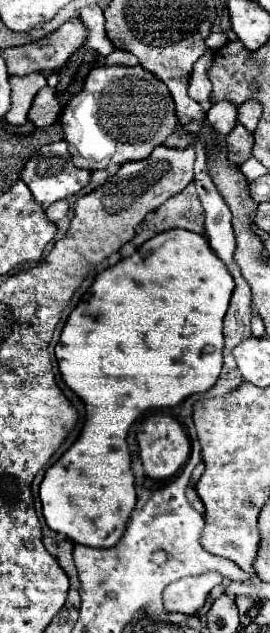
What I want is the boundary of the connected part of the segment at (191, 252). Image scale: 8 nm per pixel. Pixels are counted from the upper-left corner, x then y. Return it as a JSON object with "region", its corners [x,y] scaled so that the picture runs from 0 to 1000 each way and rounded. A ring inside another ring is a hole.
{"region":[[[630,362],[630,365],[585,368],[578,374],[548,378],[496,403],[437,412],[430,419],[415,419],[415,422],[400,422],[400,425],[385,425],[385,428],[370,428],[356,434],[356,441],[333,450],[319,469],[259,494],[259,501],[252,501],[252,507],[244,507],[230,526],[222,526],[222,539],[207,545],[207,567],[215,567],[215,583],[222,583],[230,602],[244,605],[252,615],[267,615],[311,633],[319,665],[311,665],[304,684],[281,694],[281,700],[170,744],[170,750],[163,750],[163,757],[148,763],[156,810],[163,810],[163,820],[170,820],[170,829],[193,839],[237,842],[274,858],[326,861],[326,864],[415,864],[415,861],[430,861],[444,855],[444,848],[467,839],[467,826],[481,820],[496,795],[504,795],[496,750],[489,750],[489,741],[481,741],[481,712],[474,712],[474,700],[467,700],[474,678],[504,665],[504,659],[519,659],[533,649],[585,646],[585,643],[644,643],[644,640],[674,637],[689,627],[704,627],[719,621],[770,618],[807,602],[807,592],[815,592],[815,583],[822,583],[822,551],[830,551],[822,504],[837,498],[859,460],[867,460],[867,441],[844,431],[837,419],[800,406],[800,400],[770,387],[763,374],[748,374],[733,368],[711,368],[711,365],[689,365],[689,362]]]}

